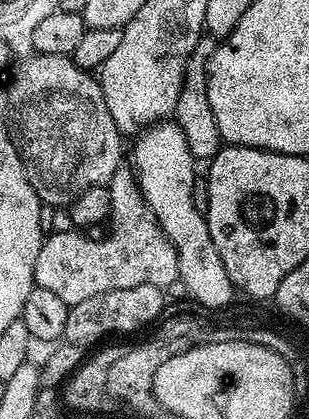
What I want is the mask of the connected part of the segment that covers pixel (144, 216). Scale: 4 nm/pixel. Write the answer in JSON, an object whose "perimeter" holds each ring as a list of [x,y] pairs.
{"perimeter":[[[121,165],[113,173],[109,184],[109,205],[111,206],[111,214],[109,216],[109,228],[111,232],[108,233],[104,239],[86,239],[86,234],[71,233],[75,235],[51,235],[48,234],[44,238],[41,245],[41,253],[37,253],[37,265],[35,266],[35,286],[49,289],[49,293],[54,293],[57,297],[61,297],[61,301],[65,301],[69,305],[72,303],[80,303],[81,301],[89,301],[89,297],[97,297],[101,293],[109,293],[117,289],[133,289],[137,285],[153,285],[154,287],[161,287],[170,289],[171,286],[176,286],[179,283],[179,261],[177,253],[173,249],[173,245],[169,240],[163,236],[163,230],[159,227],[159,222],[155,220],[155,214],[151,211],[151,206],[145,201],[145,197],[139,188],[138,178],[130,166]]]}

